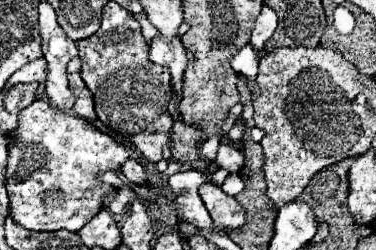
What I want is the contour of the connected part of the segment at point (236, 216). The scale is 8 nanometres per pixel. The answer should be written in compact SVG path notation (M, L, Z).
M203 184L199 188L199 196L201 196L205 208L209 210L215 226L241 228L247 222L247 214L243 212L241 204L233 196L227 196L219 186Z

